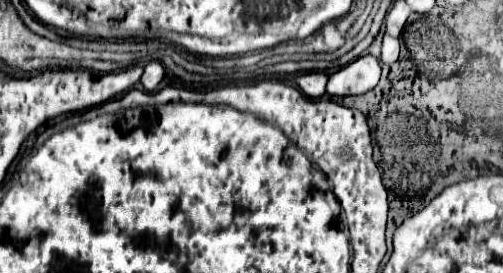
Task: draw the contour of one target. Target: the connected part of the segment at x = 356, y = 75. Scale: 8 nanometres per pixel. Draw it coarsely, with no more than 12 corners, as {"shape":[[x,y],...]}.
{"shape":[[366,54],[330,74],[330,96],[366,94],[380,80],[380,62]]}

